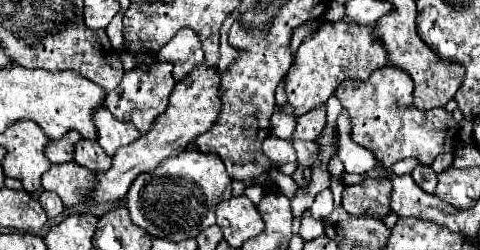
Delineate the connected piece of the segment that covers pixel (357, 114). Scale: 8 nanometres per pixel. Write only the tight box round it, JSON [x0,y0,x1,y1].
[335,67,457,169]

